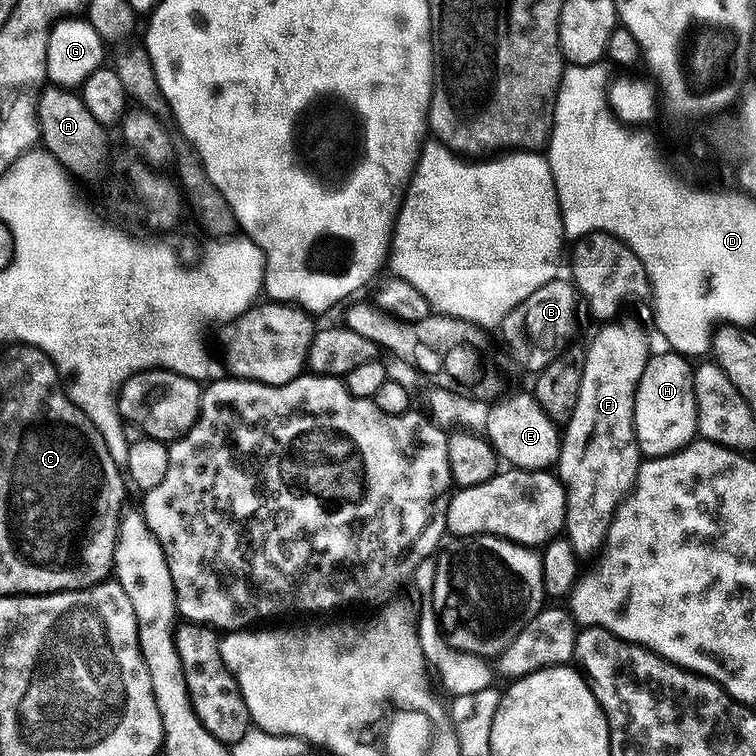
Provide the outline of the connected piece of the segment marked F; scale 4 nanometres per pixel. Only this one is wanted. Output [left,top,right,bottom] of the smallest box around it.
[558,320,650,558]

